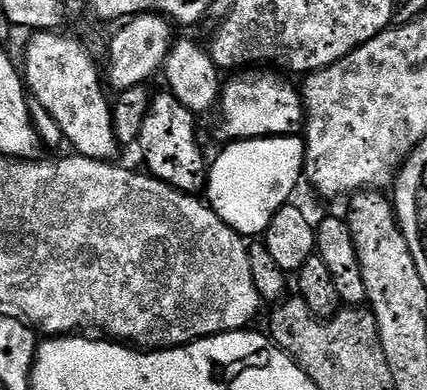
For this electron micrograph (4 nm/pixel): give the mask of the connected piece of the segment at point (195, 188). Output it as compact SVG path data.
M168 91L161 92L151 96L148 115L144 118L144 127L140 127L136 142L146 160L145 172L182 193L201 194L207 186L208 157L206 159L198 146L198 125L194 122L197 121L196 114L184 107L176 95Z

